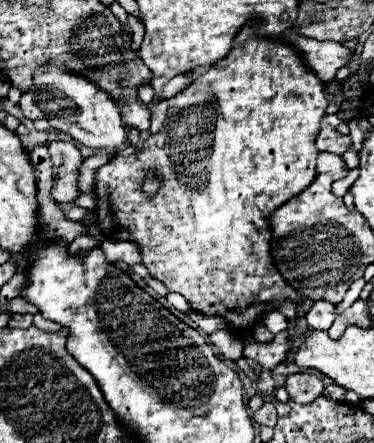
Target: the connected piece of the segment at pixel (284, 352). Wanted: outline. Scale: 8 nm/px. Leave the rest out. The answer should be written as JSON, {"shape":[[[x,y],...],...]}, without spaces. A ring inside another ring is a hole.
{"shape":[[[282,332],[278,334],[270,344],[248,344],[244,346],[244,356],[260,362],[264,368],[272,370],[278,364],[282,364],[290,352],[290,334]]]}

